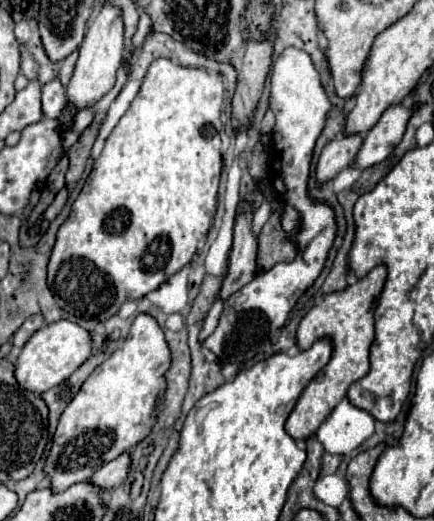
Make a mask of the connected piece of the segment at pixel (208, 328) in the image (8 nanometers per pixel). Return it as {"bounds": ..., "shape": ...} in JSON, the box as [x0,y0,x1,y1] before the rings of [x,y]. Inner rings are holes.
{"bounds":[200,298,223,341],"shape":[[[220,298],[216,299],[211,309],[208,311],[202,328],[200,330],[200,341],[204,341],[208,335],[211,335],[216,329],[219,318],[223,311],[223,302]]]}

